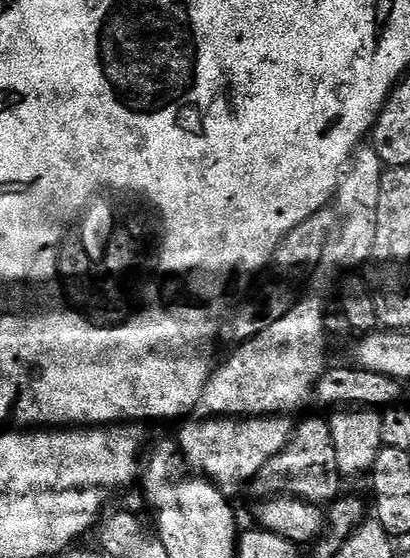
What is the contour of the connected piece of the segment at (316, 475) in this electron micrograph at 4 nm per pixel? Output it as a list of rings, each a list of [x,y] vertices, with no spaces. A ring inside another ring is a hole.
[[[324,416],[298,420],[289,441],[258,471],[255,486],[261,495],[289,494],[310,503],[332,503],[342,492],[343,476],[335,463],[329,422]]]

